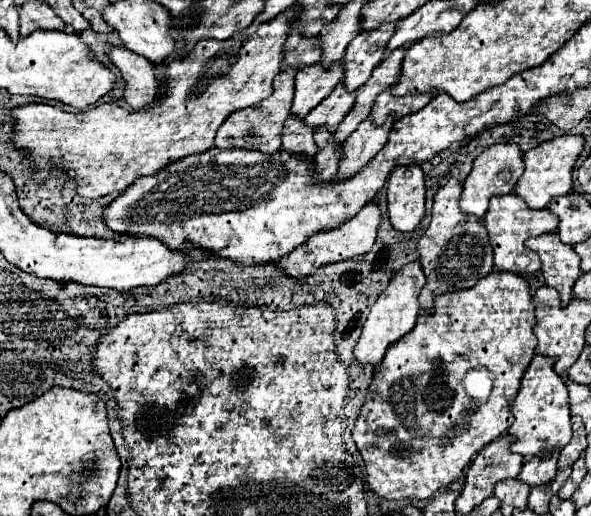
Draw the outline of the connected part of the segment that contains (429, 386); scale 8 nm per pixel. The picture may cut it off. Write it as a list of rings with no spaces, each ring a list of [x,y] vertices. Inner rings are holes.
[[[493,270],[473,288],[445,292],[439,296],[431,310],[421,312],[417,326],[403,336],[399,344],[393,344],[387,350],[387,356],[375,366],[373,382],[353,428],[353,440],[365,462],[371,492],[387,500],[431,498],[455,482],[483,446],[509,430],[513,424],[509,406],[519,392],[521,378],[535,356],[537,346],[537,338],[533,334],[533,310],[535,304],[529,282],[513,272]],[[481,366],[493,374],[493,390],[485,402],[469,404],[463,390],[463,376],[467,370]],[[377,430],[383,430],[385,434],[377,436]]]

